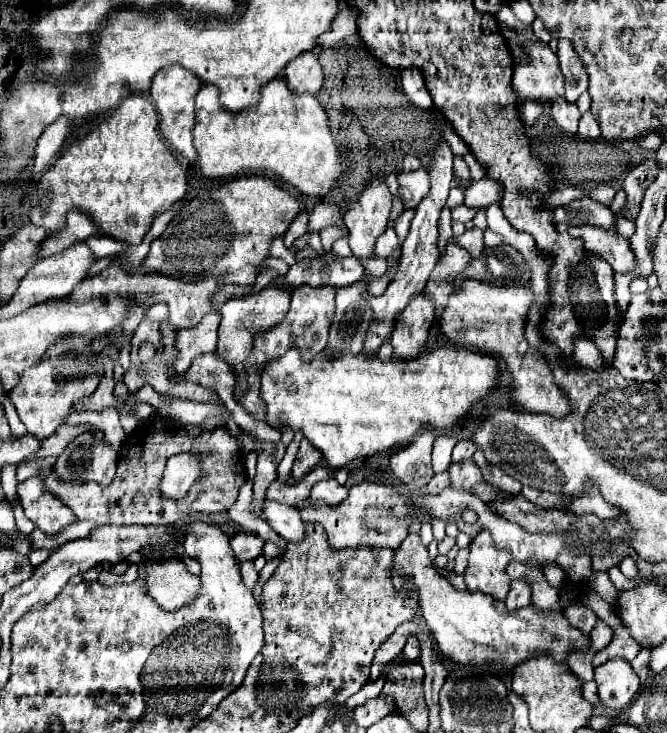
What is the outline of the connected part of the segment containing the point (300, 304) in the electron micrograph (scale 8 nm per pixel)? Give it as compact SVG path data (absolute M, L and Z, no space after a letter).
M303 285L301 289L297 289L293 293L293 307L285 315L285 319L279 325L275 325L271 329L255 335L255 347L253 347L251 355L249 355L249 359L243 363L245 365L245 371L249 375L249 391L243 397L243 407L255 419L263 419L265 417L265 407L263 407L263 403L259 399L259 377L257 377L261 365L265 361L271 361L271 359L281 357L291 347L303 349L303 359L305 361L313 359L315 353L319 353L327 345L329 327L333 323L333 313L335 313L335 289L333 289L333 285L323 285L323 287Z

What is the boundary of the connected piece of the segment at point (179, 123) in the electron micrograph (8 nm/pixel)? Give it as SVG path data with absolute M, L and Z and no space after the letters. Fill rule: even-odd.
M169 65L167 69L159 69L153 77L149 95L155 103L155 109L159 113L159 129L163 137L167 139L169 147L179 151L183 157L187 157L191 163L197 161L197 153L193 147L193 125L195 125L195 113L193 113L193 97L197 89L201 87L201 81L189 73L181 65Z

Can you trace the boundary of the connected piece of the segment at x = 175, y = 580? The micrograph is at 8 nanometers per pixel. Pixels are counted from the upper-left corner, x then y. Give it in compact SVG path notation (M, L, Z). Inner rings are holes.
M129 555L125 563L145 563L145 583L149 595L165 611L177 611L179 607L193 603L199 593L199 575L191 575L181 557L169 557L163 563L153 563L145 555Z

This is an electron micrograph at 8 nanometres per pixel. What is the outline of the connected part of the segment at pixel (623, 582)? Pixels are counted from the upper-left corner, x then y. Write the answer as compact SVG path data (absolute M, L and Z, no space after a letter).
M611 567L607 573L609 573L609 579L613 581L613 585L615 585L619 591L625 591L625 589L631 589L631 587L637 585L633 579L627 579L627 577L619 571L619 567Z

